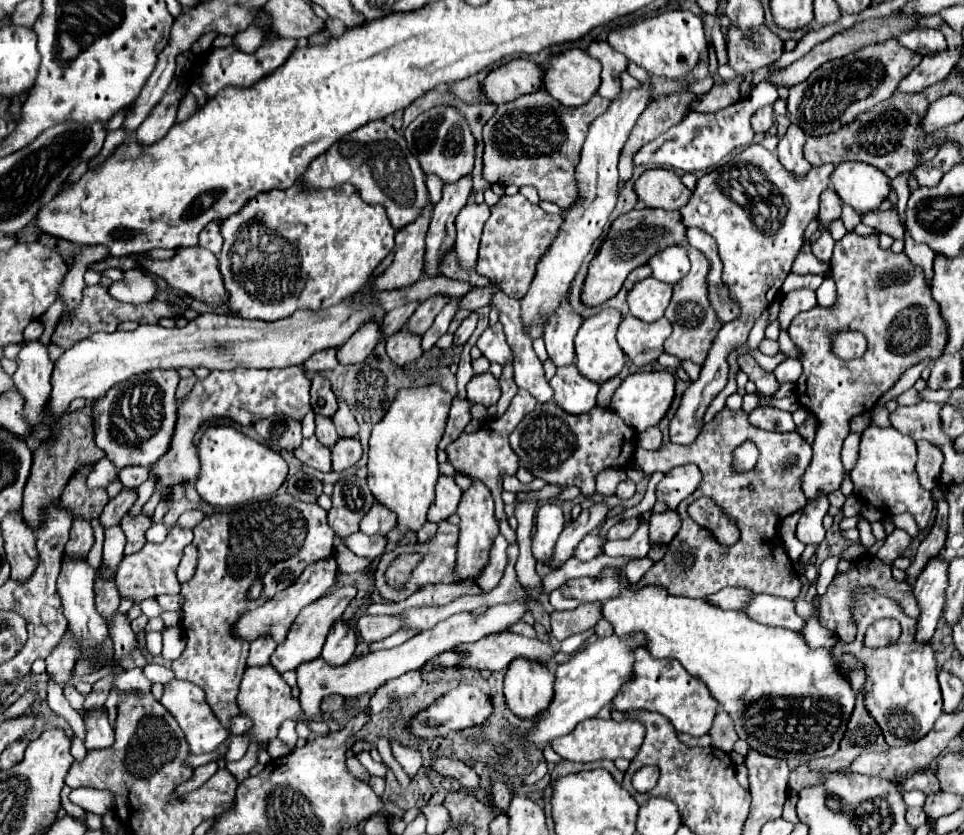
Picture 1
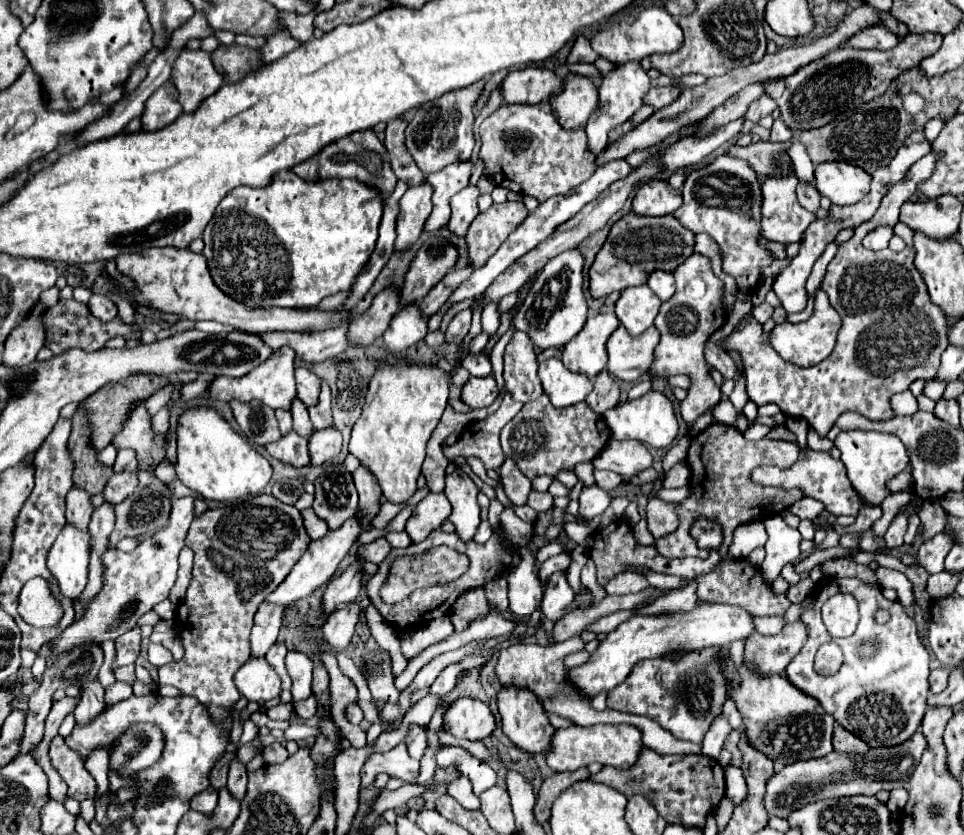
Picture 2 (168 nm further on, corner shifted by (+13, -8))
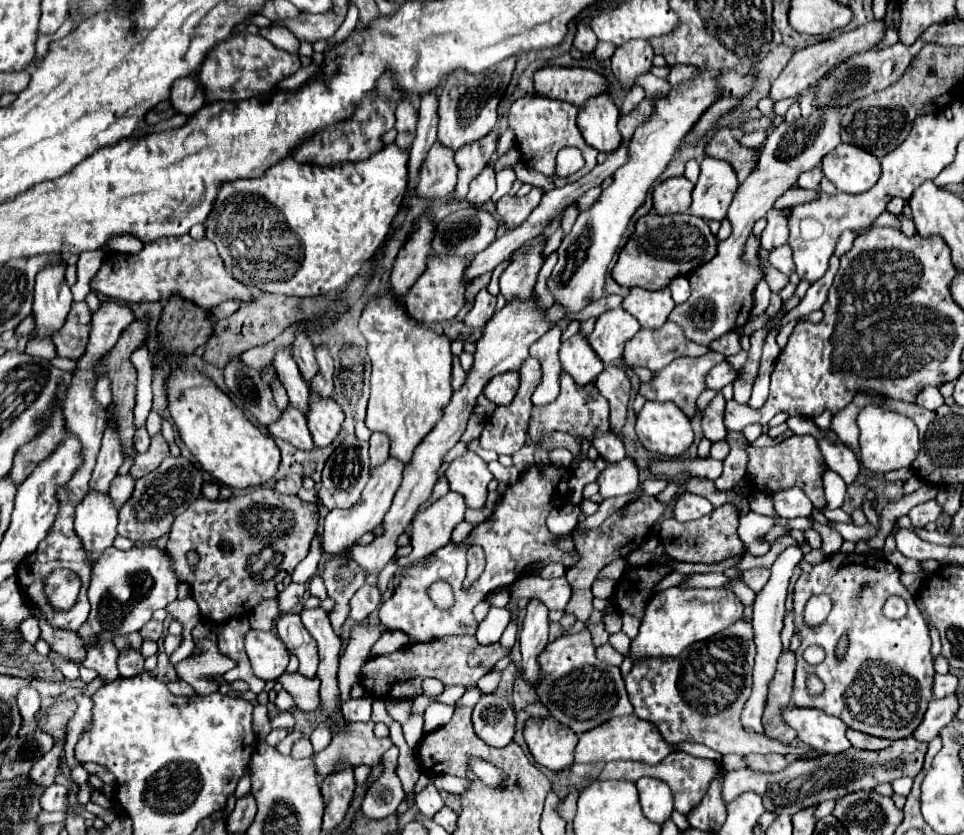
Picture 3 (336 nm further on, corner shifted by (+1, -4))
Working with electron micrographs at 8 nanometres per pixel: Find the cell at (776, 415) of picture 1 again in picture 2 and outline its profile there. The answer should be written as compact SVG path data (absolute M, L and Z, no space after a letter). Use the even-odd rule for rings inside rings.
M750 424L748 430L744 432L746 440L762 440L768 436L768 432L772 430L772 426L764 426L764 424Z

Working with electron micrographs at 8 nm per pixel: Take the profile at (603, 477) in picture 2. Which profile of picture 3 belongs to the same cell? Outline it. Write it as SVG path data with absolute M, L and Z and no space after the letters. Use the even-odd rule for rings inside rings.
M596 432L592 438L592 446L600 452L600 456L610 464L610 462L620 462L626 456L624 444L618 438L616 432Z

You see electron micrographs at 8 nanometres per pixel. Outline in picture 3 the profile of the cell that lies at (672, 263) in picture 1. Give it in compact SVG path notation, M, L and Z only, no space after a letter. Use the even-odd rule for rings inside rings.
M684 276L672 280L672 284L670 284L668 288L672 290L672 300L674 300L676 304L686 302L688 296L690 296L690 284L688 284L688 278L684 278Z

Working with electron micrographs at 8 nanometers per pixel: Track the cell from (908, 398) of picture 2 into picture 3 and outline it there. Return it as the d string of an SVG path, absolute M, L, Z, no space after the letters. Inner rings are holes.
M924 388L924 392L920 392L918 396L918 404L924 406L926 410L936 410L944 404L944 398L938 388Z

